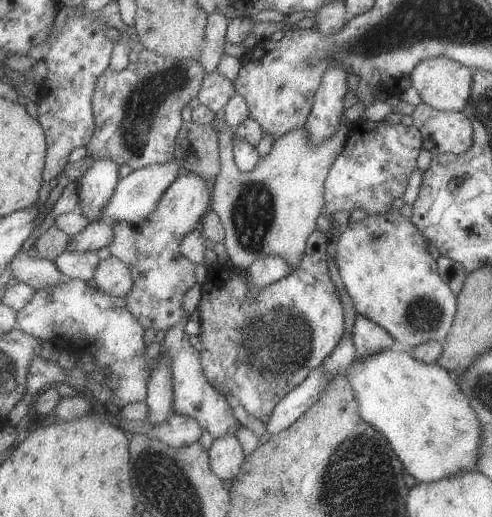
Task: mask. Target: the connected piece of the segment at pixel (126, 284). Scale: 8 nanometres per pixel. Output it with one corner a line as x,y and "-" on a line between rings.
112,256
98,263
93,282
96,288
111,297
125,297
133,285
128,267

